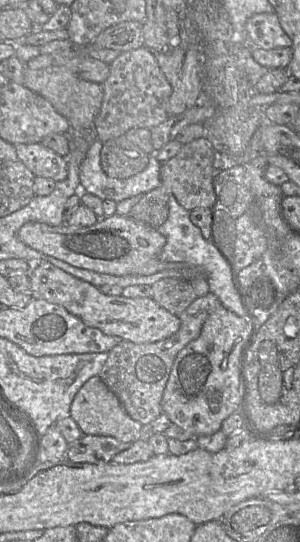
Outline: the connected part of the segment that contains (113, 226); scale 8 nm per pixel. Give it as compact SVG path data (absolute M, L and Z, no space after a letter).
M114 214L89 227L75 227L67 223L51 226L45 223L28 222L19 229L18 237L25 245L46 256L97 273L115 276L152 275L164 270L186 269L196 275L189 281L196 295L203 297L210 293L208 281L201 269L161 260L166 238L157 229L137 222L128 216Z

